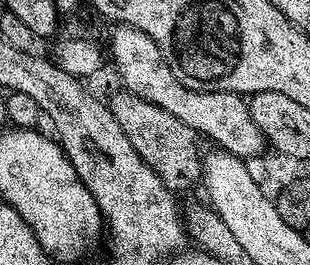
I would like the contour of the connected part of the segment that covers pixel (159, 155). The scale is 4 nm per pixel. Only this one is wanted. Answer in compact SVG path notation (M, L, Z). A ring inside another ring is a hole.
M117 89L113 96L107 99L111 113L123 133L127 133L127 141L135 145L135 153L147 161L147 165L161 178L169 190L174 193L182 193L188 187L193 187L202 182L201 165L203 162L203 151L197 148L199 136L192 131L179 117L171 117L167 109L139 97L135 93L124 89Z

